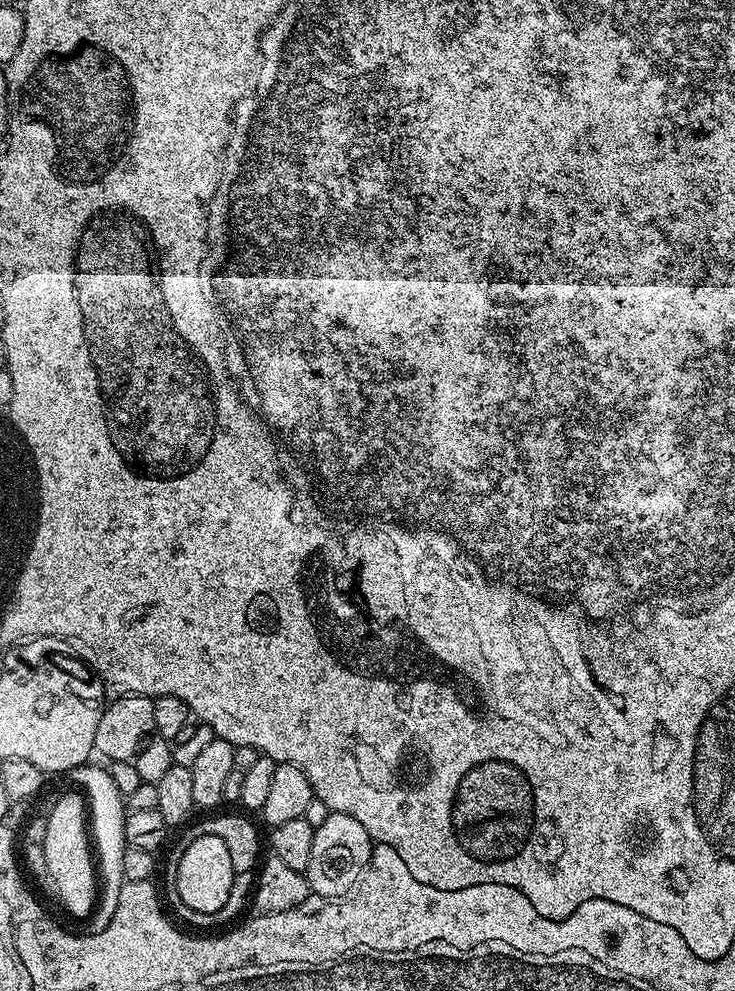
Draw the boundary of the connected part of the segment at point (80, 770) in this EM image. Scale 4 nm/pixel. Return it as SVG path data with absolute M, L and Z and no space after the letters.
M95 762L80 764L70 773L75 787L86 797L86 808L90 813L90 840L94 845L94 856L98 861L98 876L102 887L98 892L95 909L87 921L88 932L102 934L106 926L110 926L110 918L114 918L114 910L118 910L120 887L125 878L122 874L122 854L126 847L124 843L124 817L126 815L126 800L121 796L118 786L114 786L114 778L110 778L107 767L99 768Z

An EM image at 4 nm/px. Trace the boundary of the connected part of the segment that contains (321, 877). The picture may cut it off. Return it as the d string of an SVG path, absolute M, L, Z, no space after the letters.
M329 812L326 822L315 828L314 846L310 850L310 866L307 870L308 887L315 895L329 898L343 898L359 884L367 868L374 841L368 835L366 826L350 814Z

